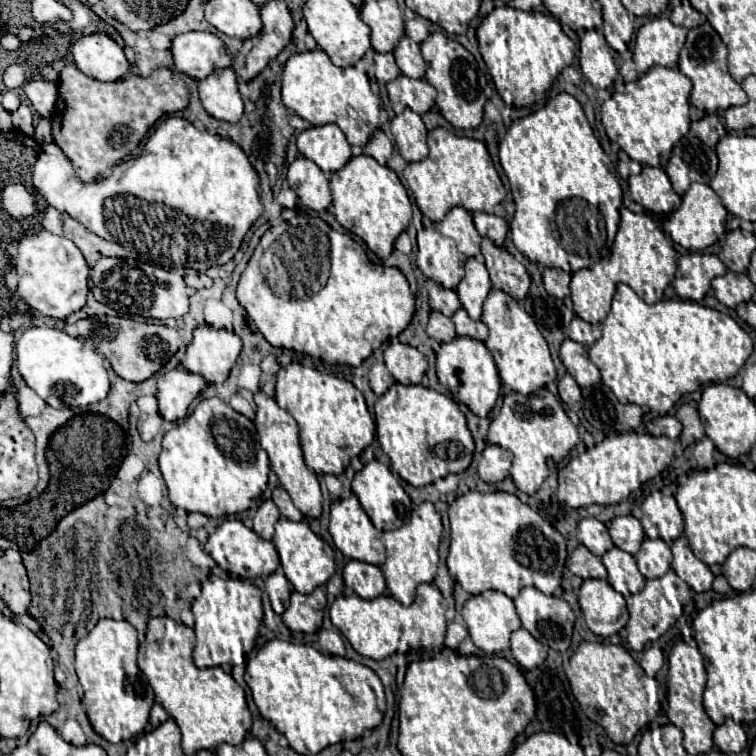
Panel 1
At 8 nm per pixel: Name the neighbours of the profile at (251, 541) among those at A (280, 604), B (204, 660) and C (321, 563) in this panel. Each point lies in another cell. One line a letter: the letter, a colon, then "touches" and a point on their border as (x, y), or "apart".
A: touches (273, 571)
B: touches (240, 577)
C: touches (277, 553)

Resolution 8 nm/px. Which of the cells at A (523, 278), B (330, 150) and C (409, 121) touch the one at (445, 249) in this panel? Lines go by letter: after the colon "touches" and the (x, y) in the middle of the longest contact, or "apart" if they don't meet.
A: touches (480, 247)
B: apart
C: apart

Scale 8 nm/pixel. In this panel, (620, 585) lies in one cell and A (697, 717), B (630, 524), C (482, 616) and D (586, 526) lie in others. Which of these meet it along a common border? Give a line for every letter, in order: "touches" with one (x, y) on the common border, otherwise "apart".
A: apart
B: touches (624, 550)
C: apart
D: touches (607, 550)

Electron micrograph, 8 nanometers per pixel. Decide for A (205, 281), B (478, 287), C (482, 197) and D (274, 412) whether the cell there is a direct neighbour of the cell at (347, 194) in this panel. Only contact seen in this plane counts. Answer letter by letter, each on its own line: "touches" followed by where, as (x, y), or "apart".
A: apart
B: apart
C: touches (404, 183)
D: apart

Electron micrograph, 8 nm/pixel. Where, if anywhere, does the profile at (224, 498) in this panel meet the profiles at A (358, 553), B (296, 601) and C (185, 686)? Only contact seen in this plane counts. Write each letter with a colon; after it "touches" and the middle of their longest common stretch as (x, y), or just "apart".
A: apart
B: apart
C: apart

